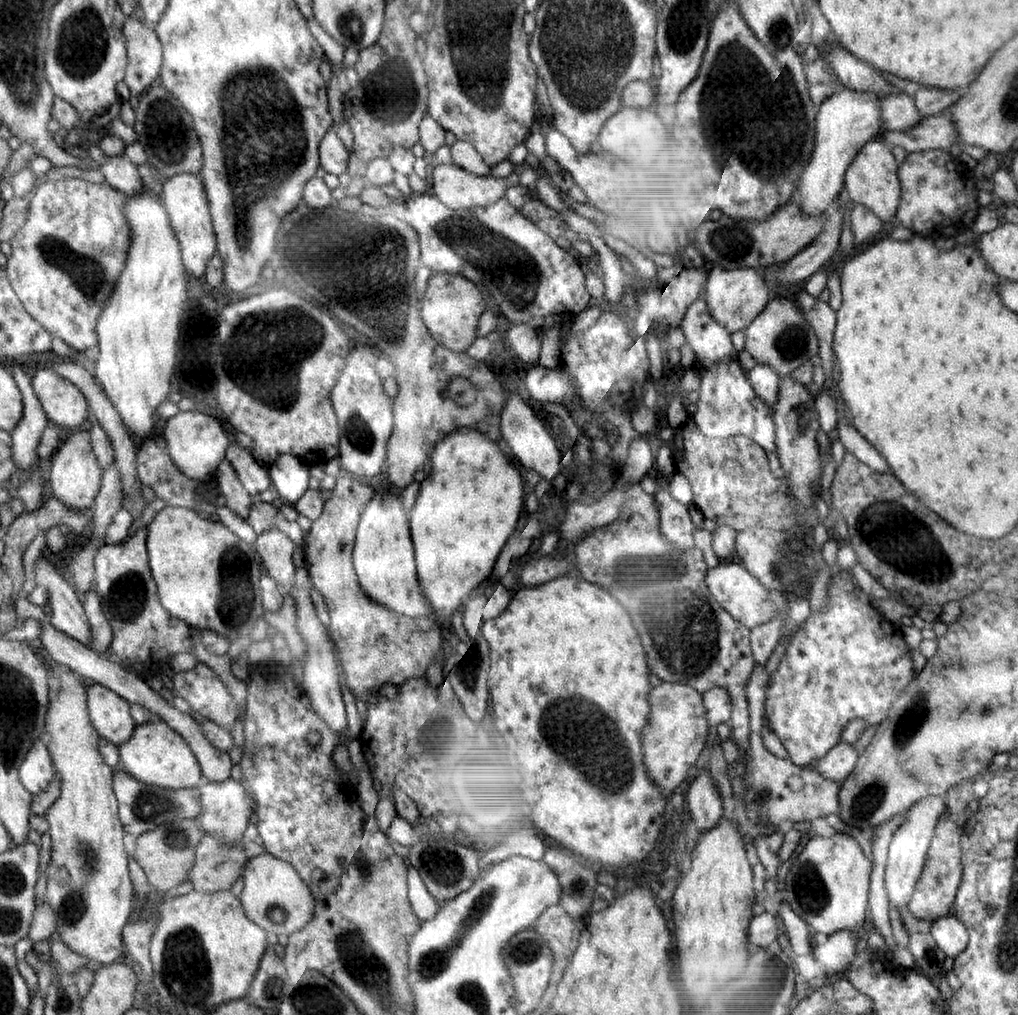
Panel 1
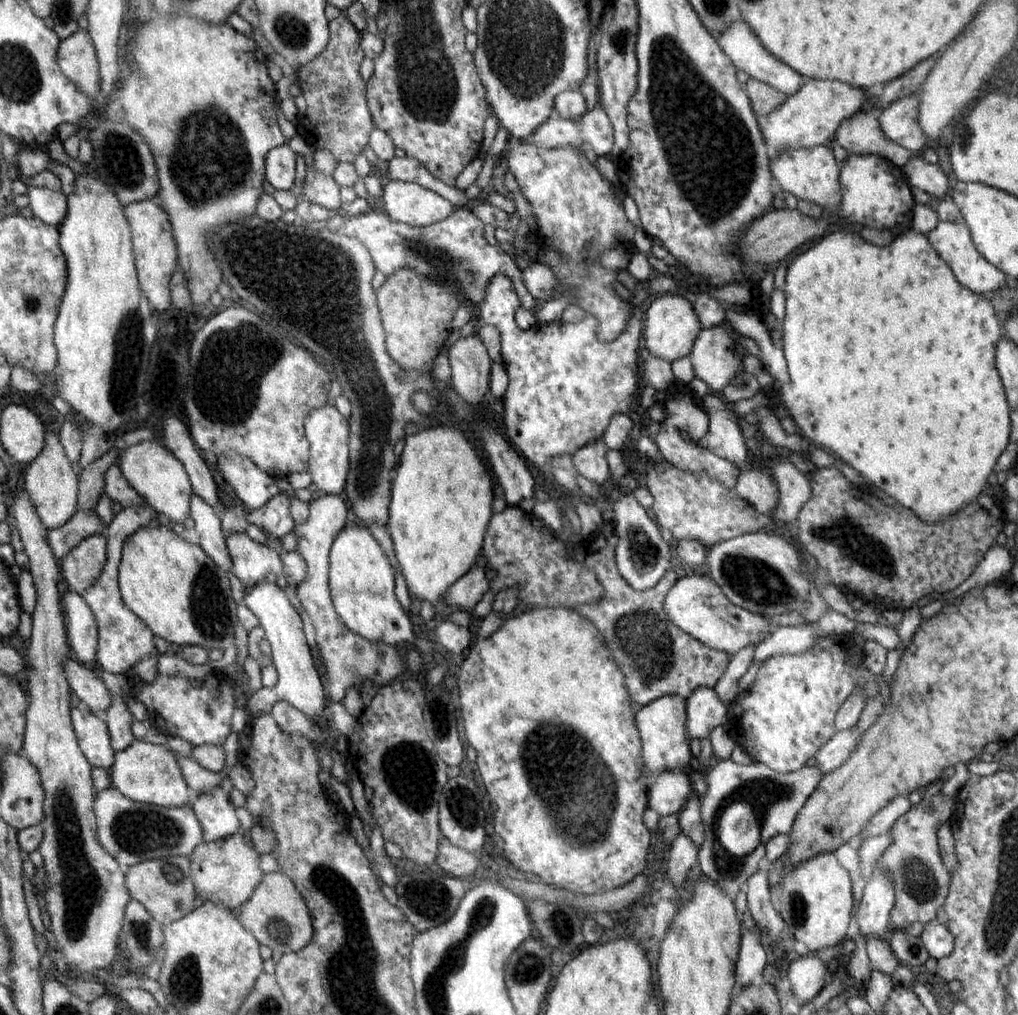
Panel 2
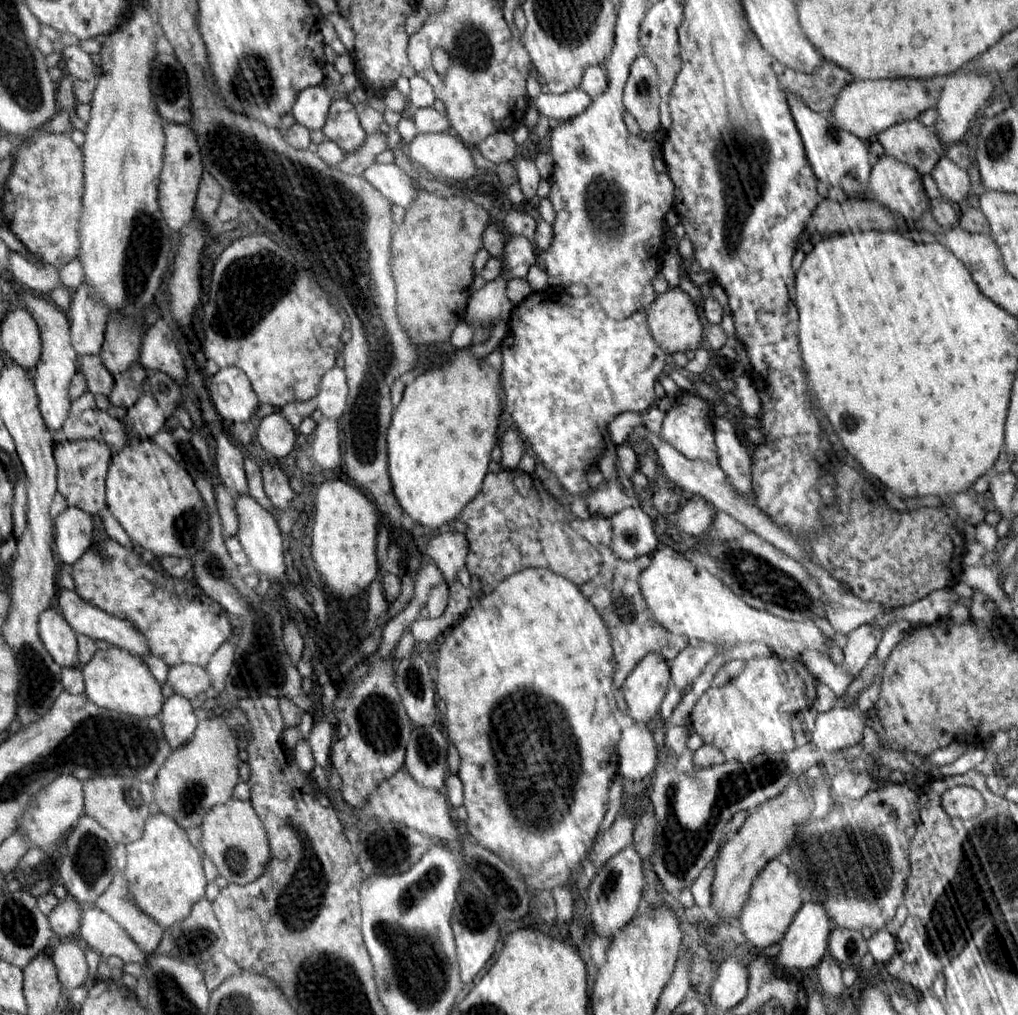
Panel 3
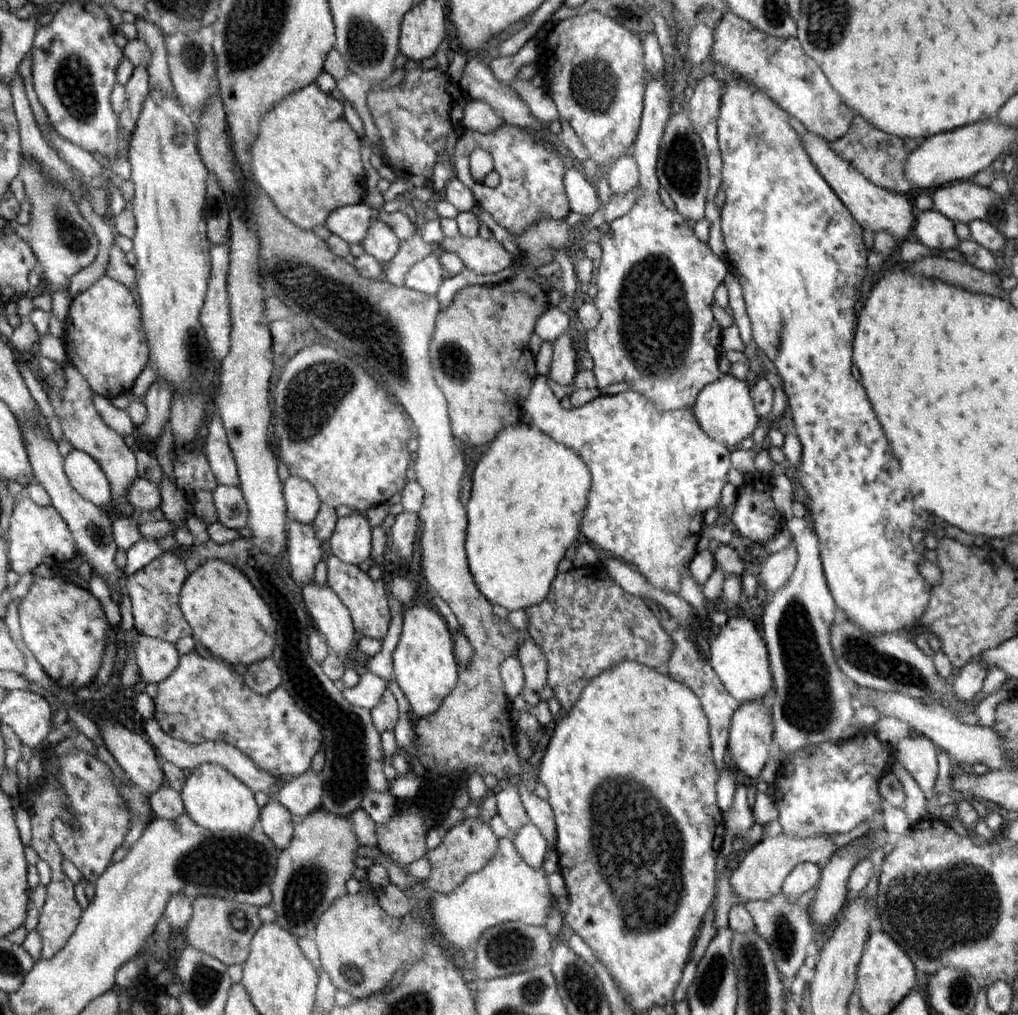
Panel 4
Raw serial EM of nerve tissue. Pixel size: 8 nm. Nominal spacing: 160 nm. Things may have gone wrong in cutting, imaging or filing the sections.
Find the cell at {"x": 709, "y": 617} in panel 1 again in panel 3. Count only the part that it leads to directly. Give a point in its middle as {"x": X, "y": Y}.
{"x": 616, "y": 592}

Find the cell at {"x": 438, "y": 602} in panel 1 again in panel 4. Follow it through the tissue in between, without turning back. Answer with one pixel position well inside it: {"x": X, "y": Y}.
{"x": 527, "y": 497}

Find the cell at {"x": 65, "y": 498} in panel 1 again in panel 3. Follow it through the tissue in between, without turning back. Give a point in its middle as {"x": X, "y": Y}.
{"x": 58, "y": 367}

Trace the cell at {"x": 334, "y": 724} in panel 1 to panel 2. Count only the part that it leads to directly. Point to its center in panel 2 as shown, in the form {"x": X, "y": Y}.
{"x": 299, "y": 684}

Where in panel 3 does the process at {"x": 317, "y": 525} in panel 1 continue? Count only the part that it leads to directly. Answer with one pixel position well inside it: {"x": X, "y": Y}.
{"x": 326, "y": 449}

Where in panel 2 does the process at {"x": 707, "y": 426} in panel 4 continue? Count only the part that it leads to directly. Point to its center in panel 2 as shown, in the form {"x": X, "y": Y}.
{"x": 670, "y": 327}

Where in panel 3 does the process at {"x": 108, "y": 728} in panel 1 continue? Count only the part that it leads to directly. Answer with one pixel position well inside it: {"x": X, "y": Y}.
{"x": 59, "y": 638}

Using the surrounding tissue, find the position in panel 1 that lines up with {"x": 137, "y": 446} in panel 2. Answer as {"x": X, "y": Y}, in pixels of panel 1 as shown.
{"x": 170, "y": 418}

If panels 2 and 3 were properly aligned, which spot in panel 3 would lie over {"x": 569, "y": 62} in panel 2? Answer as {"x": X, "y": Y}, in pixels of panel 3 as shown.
{"x": 614, "y": 30}

